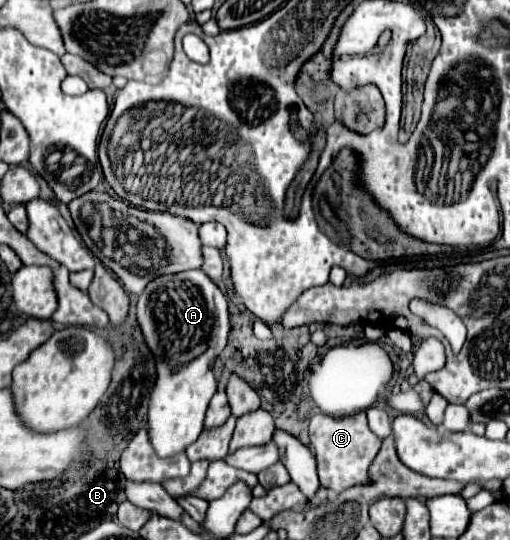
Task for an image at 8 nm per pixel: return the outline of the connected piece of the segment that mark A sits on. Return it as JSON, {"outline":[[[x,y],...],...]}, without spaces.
{"outline":[[[186,270],[178,274],[164,274],[154,278],[138,298],[136,318],[138,326],[144,334],[144,342],[150,348],[156,360],[156,382],[150,394],[150,410],[148,410],[148,430],[150,440],[158,456],[168,458],[192,444],[202,428],[204,428],[204,412],[208,408],[210,398],[216,392],[218,380],[216,376],[206,376],[210,372],[212,362],[218,356],[216,332],[218,332],[218,316],[214,308],[214,294],[218,286],[202,272],[202,270]]]}

